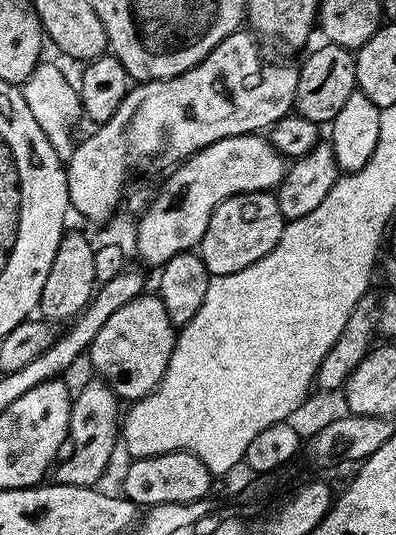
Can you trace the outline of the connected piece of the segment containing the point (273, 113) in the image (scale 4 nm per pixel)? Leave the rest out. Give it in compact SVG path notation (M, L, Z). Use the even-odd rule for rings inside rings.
M240 29L233 32L229 37L225 37L225 41L221 41L221 45L217 45L201 62L197 65L193 65L193 69L189 69L185 73L181 73L172 79L154 79L148 83L136 82L134 86L128 90L125 101L121 101L121 105L117 105L117 113L113 113L113 117L109 117L109 121L105 121L103 124L96 126L94 128L95 132L93 132L88 139L80 138L78 142L76 142L75 152L71 154L70 159L66 160L67 197L70 206L74 208L74 210L76 207L89 222L103 223L118 209L119 203L121 207L121 204L124 202L125 192L128 190L127 174L129 174L131 170L139 171L142 167L168 166L167 168L170 168L172 165L178 164L180 161L189 158L190 155L195 155L201 149L205 149L209 145L213 145L225 137L237 137L238 135L266 132L277 121L281 121L286 115L292 114L295 105L295 94L297 93L299 68L295 65L290 67L287 63L266 63L266 61L259 56L258 45L260 46L256 36L252 34L250 30Z

